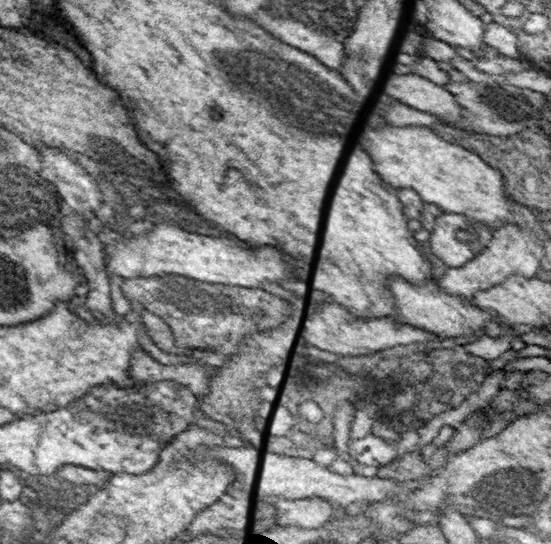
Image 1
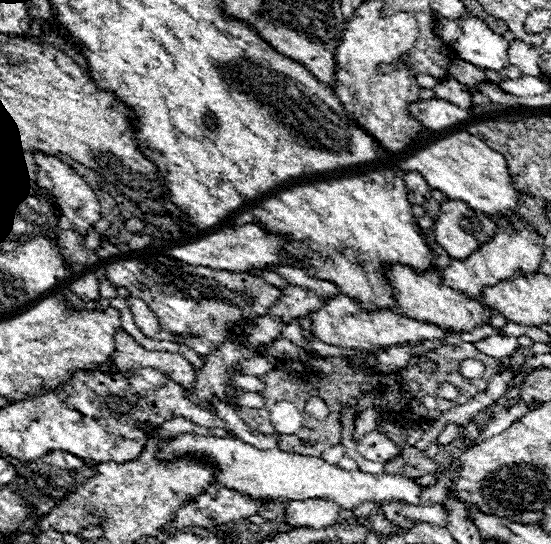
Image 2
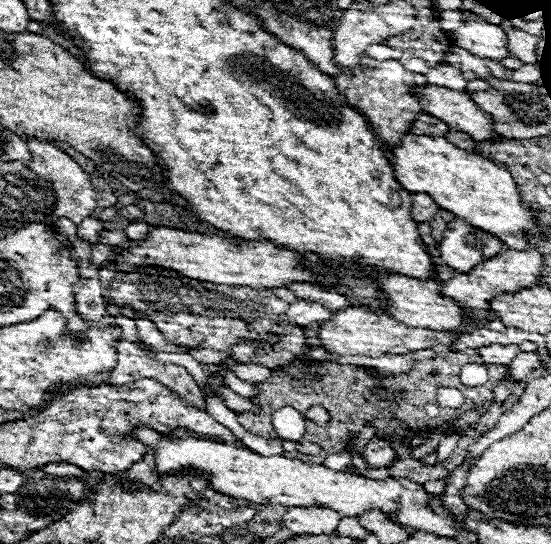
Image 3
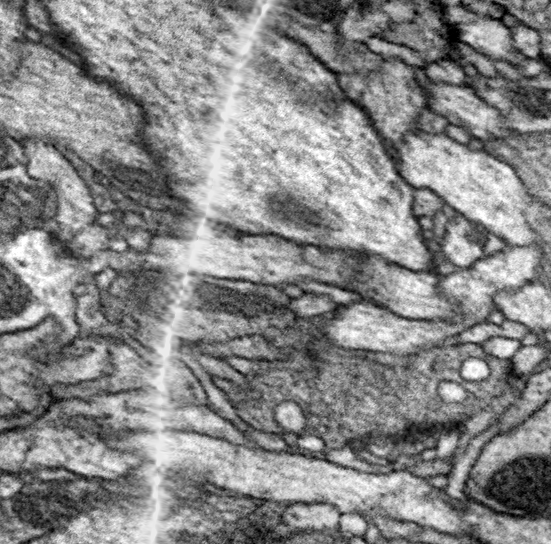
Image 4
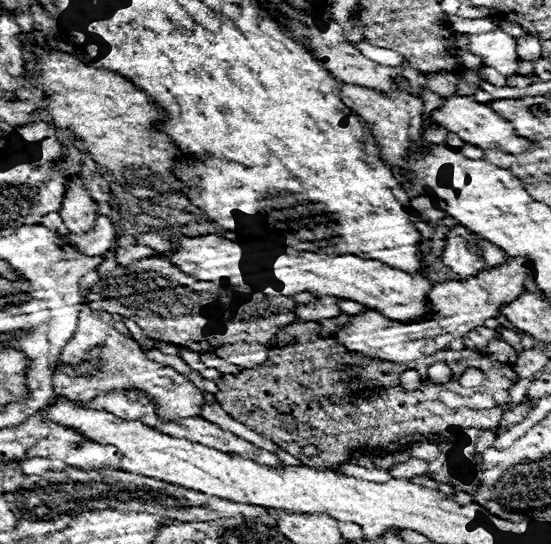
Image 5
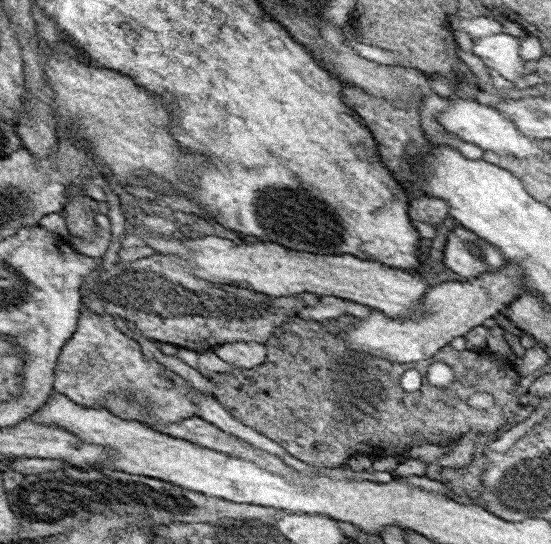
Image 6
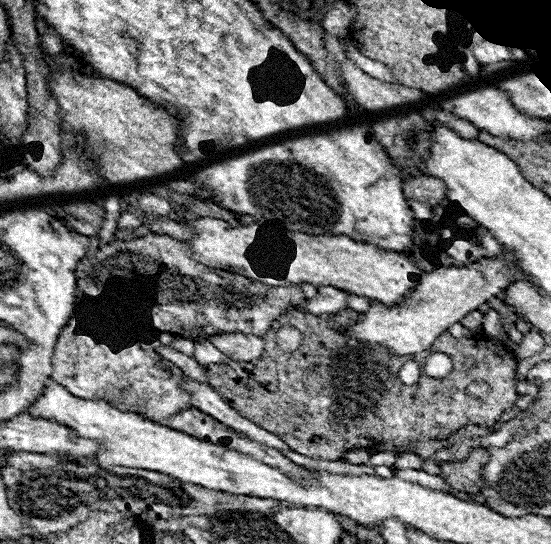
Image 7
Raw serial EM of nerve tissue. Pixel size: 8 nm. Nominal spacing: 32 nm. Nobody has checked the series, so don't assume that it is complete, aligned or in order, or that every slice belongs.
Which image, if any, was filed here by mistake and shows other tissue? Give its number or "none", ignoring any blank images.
none

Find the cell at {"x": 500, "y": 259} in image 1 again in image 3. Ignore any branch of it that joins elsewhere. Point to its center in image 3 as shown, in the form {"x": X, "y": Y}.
{"x": 508, "y": 273}

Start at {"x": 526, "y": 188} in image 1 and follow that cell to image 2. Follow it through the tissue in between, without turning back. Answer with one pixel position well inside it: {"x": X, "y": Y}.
{"x": 535, "y": 152}

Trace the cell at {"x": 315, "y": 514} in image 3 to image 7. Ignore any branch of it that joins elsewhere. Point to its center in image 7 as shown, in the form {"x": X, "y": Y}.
{"x": 314, "y": 528}

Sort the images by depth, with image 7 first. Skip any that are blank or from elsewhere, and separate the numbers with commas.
7, 6, 5, 4, 3, 2, 1

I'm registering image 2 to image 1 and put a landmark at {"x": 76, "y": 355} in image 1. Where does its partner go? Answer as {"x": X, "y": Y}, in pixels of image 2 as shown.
{"x": 62, "y": 338}

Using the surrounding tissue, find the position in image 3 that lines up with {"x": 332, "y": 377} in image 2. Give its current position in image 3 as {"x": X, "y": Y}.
{"x": 334, "y": 384}

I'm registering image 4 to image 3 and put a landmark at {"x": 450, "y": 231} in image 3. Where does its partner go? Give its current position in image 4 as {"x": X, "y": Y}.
{"x": 451, "y": 225}

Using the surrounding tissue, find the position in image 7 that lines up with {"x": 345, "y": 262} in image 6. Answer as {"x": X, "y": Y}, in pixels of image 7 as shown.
{"x": 341, "y": 244}

